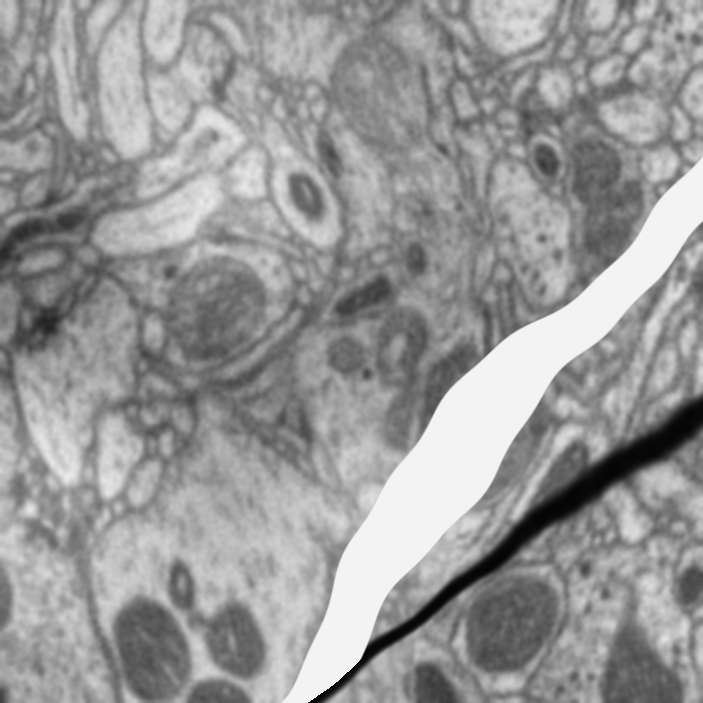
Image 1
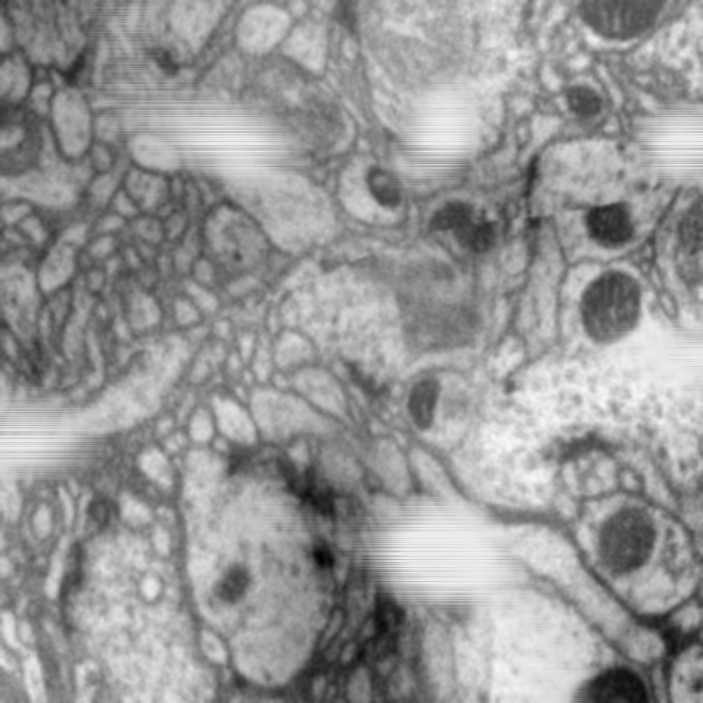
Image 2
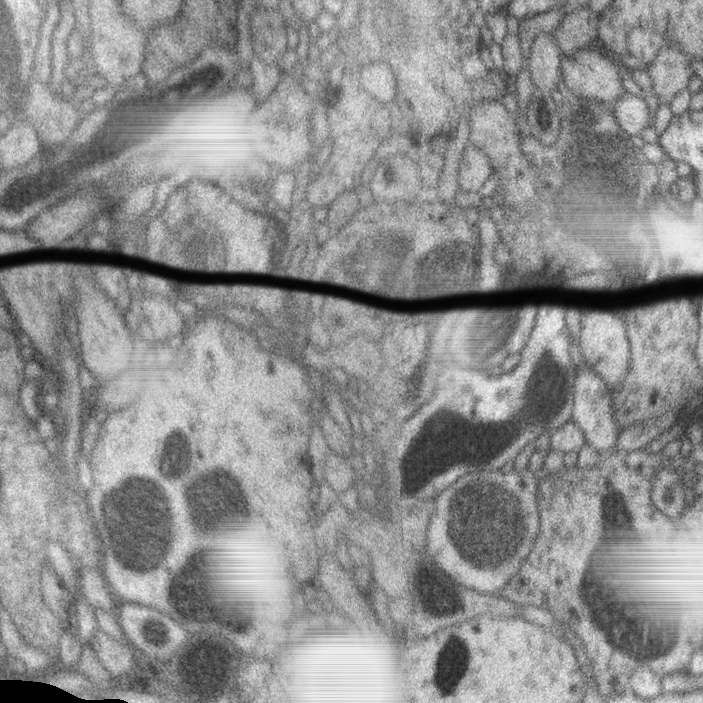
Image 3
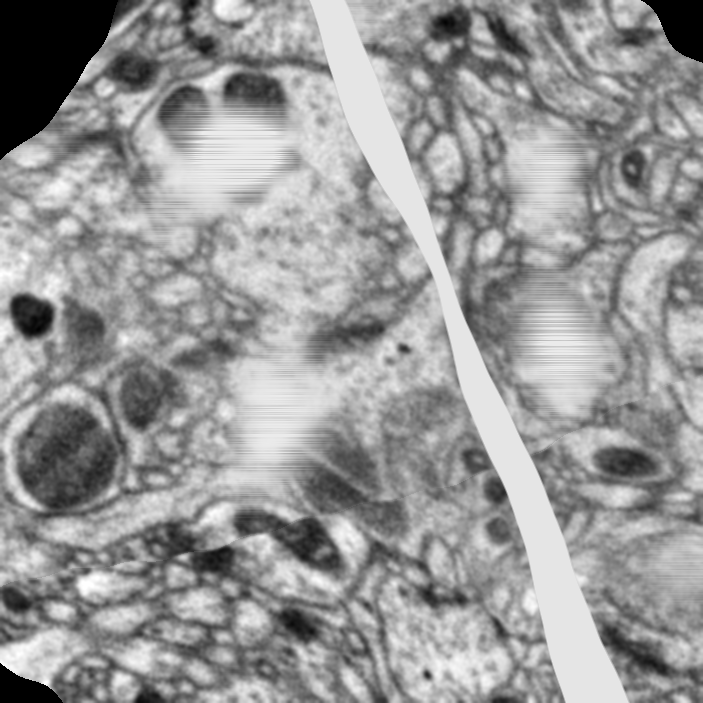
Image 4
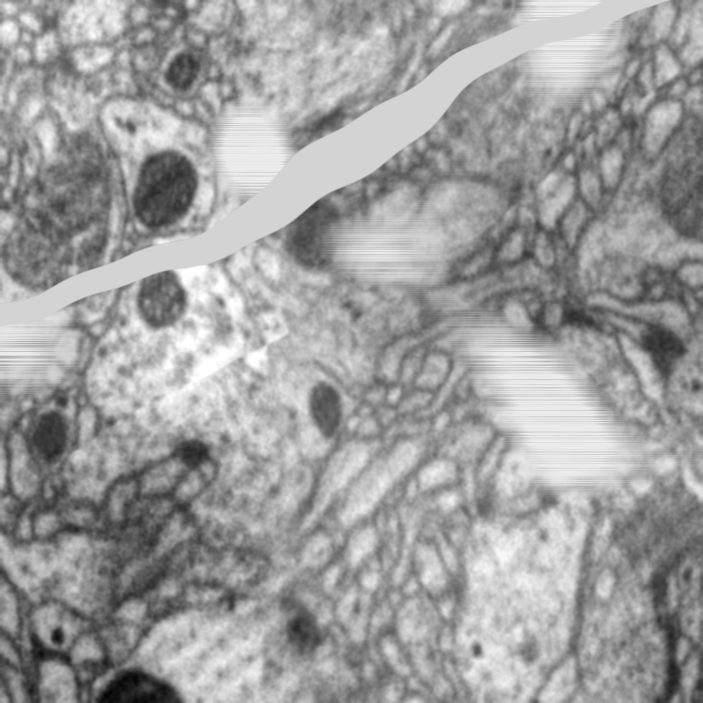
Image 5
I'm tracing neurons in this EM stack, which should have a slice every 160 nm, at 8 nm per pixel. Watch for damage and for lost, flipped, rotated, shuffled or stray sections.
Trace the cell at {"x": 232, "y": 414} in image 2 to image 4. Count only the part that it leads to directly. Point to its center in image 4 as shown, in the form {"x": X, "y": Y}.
{"x": 444, "y": 155}

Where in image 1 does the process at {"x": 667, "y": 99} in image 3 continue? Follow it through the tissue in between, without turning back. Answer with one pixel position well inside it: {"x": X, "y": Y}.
{"x": 695, "y": 95}

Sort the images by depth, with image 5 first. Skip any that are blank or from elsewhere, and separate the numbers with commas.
5, 2, 4, 1, 3

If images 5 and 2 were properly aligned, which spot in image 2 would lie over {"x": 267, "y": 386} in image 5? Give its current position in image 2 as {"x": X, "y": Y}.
{"x": 492, "y": 377}

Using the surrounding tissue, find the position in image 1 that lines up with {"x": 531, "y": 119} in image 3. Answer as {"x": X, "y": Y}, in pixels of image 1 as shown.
{"x": 541, "y": 180}

